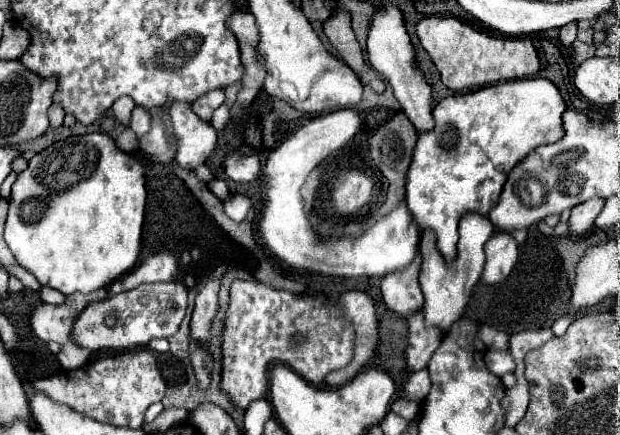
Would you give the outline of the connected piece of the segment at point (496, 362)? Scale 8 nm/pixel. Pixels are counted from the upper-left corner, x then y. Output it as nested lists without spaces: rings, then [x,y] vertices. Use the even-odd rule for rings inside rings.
[[[487,351],[485,353],[485,365],[487,365],[487,369],[491,373],[495,373],[499,377],[515,369],[513,357],[509,353],[505,353],[505,351]]]

